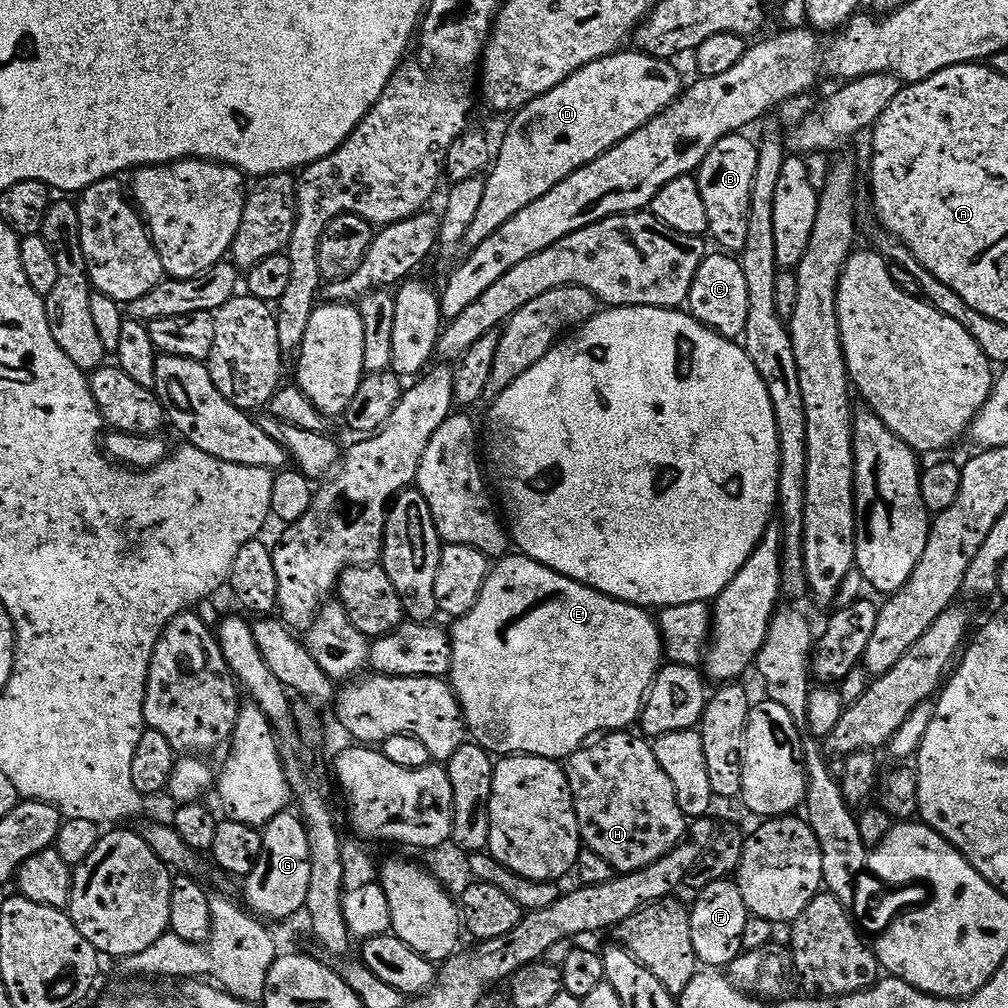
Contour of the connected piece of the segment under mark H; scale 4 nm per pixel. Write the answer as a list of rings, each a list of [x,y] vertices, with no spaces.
[[[627,731],[615,733],[613,748],[581,747],[579,752],[566,761],[568,783],[572,785],[572,801],[576,807],[576,817],[580,819],[580,835],[583,843],[617,872],[643,873],[653,864],[661,863],[667,852],[676,848],[676,843],[689,831],[690,824],[674,790],[674,782],[666,778],[666,770],[658,766],[649,741],[628,736]]]

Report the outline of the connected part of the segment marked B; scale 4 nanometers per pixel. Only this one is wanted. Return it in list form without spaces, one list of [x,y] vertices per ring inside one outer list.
[[[744,134],[722,138],[702,161],[695,173],[698,190],[702,190],[702,202],[706,202],[706,218],[711,239],[721,244],[728,254],[743,253],[750,238],[752,225],[752,195],[760,165],[760,149],[751,144]]]

